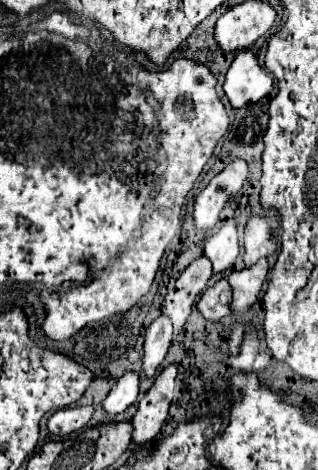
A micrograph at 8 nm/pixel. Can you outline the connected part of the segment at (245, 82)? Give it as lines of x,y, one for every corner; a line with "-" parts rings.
244,50
236,54
224,82
224,92
234,110
258,104
262,98
270,96
272,88
274,82
266,70
260,68
254,52

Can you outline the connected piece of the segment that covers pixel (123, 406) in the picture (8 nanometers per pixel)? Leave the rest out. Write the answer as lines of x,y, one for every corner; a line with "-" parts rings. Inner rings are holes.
130,372
130,374
124,374
124,376
112,386
108,398
102,402
102,408
104,408
106,416
108,416
108,418
114,418
114,416
126,412
126,410
134,404
136,396
138,396
138,388
140,388
140,378
138,378
138,374
132,374
132,372

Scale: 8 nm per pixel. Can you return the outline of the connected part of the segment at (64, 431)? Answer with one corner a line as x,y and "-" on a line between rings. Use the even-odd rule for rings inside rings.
74,406
58,410
48,420
48,430
52,436
70,436
86,428
88,420
92,418
94,408
92,406

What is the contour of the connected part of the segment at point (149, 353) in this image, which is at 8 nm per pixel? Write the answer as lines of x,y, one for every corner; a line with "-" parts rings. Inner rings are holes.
158,316
146,330
142,376
148,380
156,374
168,348
172,344
172,322
166,316

